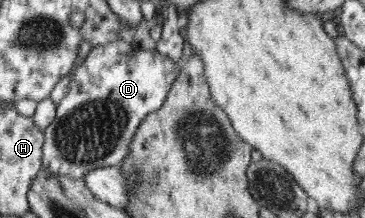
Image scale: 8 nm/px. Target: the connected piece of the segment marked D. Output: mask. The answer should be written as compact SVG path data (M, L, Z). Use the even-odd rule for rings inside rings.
M123 40L90 50L84 62L74 69L68 91L57 104L54 120L44 131L44 172L85 180L86 173L94 169L118 167L126 160L141 122L165 104L167 94L181 73L182 63L176 63L156 51L142 50L137 44L129 47Z

